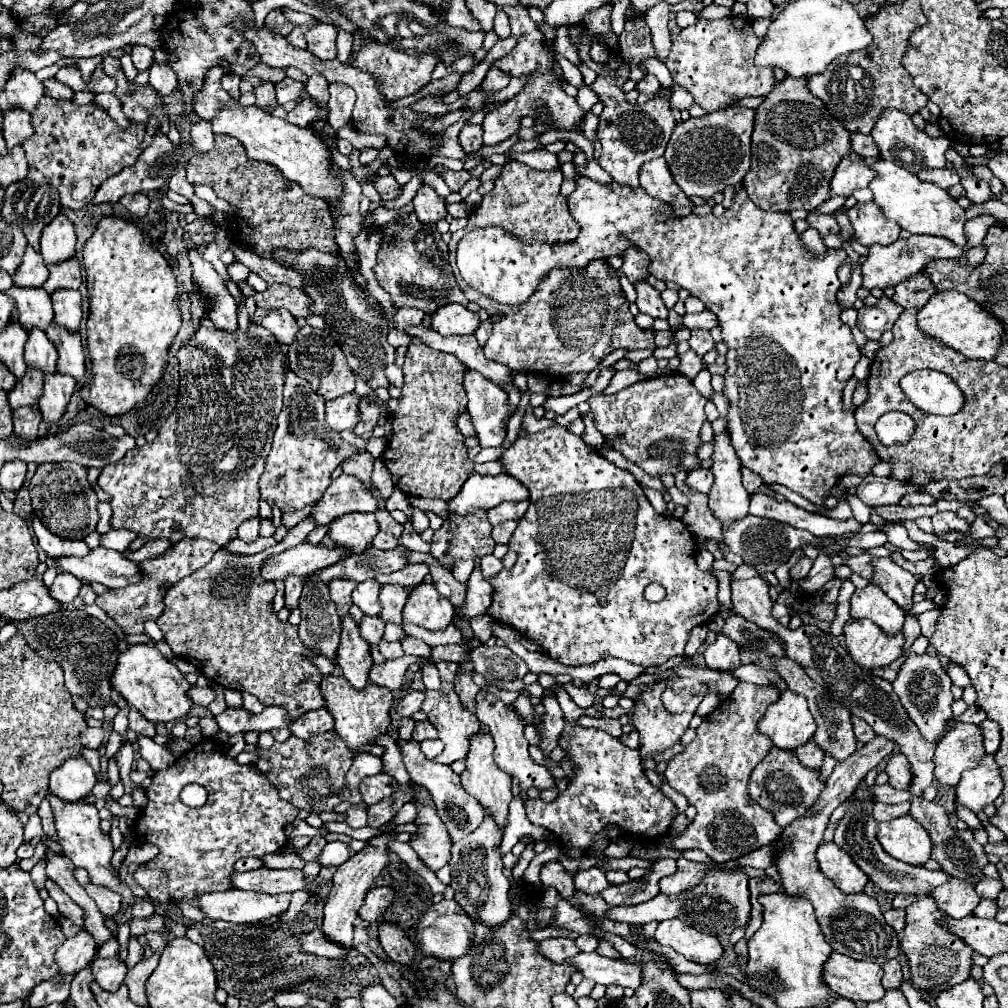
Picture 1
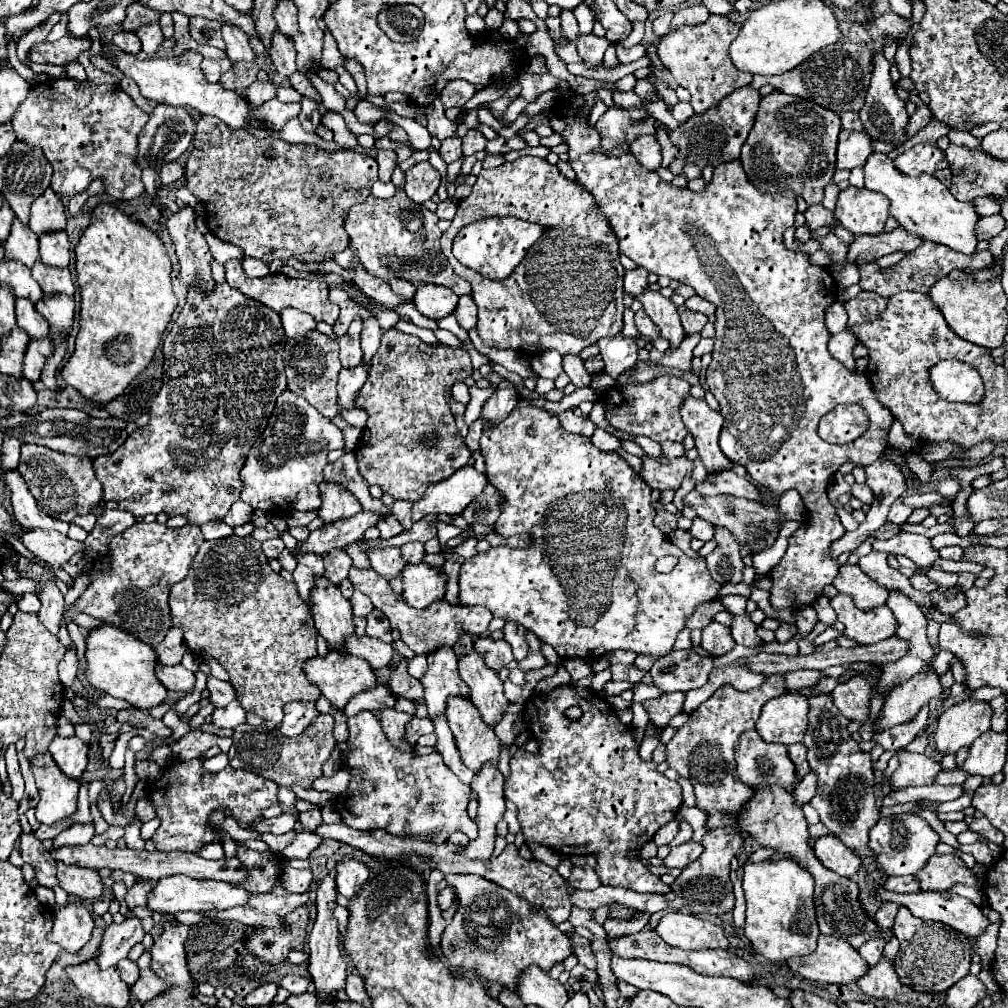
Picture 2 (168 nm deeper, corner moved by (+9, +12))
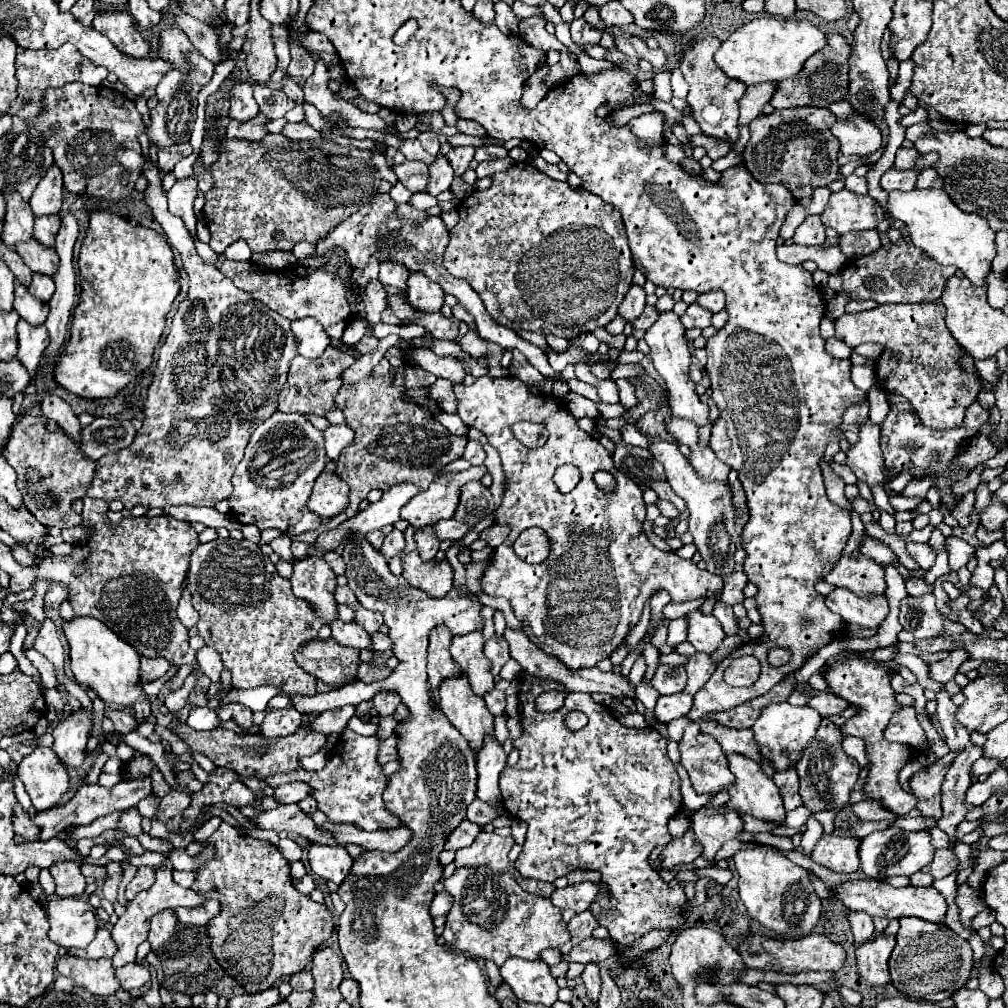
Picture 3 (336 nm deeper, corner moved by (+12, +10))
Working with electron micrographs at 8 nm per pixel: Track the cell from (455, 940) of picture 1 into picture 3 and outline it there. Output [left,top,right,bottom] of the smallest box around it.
[430,891,452,917]

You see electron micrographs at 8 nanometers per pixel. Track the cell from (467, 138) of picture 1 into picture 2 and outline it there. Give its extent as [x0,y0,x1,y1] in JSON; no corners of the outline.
[439,137,463,163]

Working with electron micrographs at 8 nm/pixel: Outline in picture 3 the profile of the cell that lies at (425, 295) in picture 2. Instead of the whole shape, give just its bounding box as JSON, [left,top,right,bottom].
[406,273,444,313]

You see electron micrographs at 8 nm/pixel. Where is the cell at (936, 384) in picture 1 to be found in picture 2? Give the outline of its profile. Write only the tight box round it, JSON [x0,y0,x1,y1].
[929,361,985,403]

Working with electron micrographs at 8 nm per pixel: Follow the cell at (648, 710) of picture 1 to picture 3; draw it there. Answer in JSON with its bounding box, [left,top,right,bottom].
[654,693,694,723]

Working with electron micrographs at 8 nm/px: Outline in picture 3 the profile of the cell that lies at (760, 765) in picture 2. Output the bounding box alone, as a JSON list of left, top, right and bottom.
[700,719,772,775]

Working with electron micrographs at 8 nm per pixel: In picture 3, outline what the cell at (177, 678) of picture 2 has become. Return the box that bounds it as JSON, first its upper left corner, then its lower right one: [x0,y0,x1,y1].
[140,657,170,683]

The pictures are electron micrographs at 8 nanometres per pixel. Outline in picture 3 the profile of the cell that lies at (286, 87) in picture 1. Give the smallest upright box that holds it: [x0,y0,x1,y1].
[228,81,258,123]

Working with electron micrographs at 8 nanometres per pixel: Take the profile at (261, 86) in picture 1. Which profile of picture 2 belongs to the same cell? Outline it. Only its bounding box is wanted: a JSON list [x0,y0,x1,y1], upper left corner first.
[223,25,255,63]

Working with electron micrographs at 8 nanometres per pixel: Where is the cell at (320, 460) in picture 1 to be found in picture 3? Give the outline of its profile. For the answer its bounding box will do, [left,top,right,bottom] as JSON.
[228,411,326,537]

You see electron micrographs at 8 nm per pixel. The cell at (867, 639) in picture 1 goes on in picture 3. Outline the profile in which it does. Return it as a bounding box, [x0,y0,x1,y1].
[826,587,888,627]

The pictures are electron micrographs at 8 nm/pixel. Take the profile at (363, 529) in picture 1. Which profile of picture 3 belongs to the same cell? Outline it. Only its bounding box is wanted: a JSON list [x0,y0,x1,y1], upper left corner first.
[308,471,348,517]

